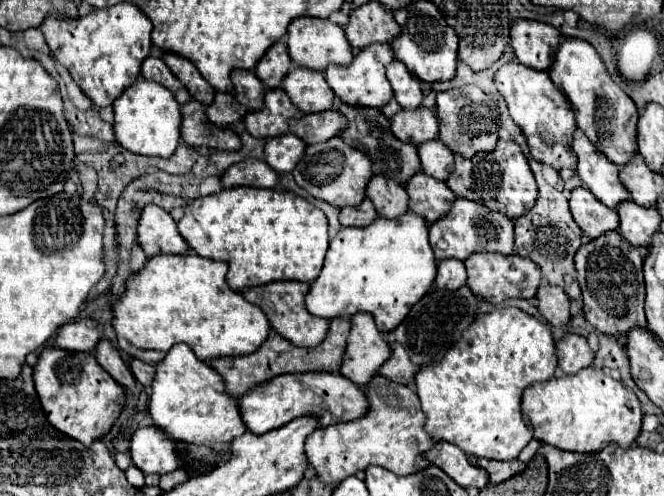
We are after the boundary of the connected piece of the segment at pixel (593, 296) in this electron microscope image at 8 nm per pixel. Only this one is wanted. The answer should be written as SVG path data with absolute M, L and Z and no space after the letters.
M617 231L603 233L597 239L581 245L575 253L575 267L583 291L583 313L587 321L601 333L617 335L627 333L631 327L645 327L645 285L643 285L643 259L645 247L629 245Z

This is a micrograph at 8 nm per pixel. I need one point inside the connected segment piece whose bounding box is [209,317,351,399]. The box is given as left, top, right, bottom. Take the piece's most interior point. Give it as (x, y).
(277, 355)

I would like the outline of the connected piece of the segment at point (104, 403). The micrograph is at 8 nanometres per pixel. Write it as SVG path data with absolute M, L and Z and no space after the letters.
M45 347L35 369L35 389L49 423L61 433L89 447L95 439L109 433L123 409L123 387L97 363L93 353L75 353L57 347Z

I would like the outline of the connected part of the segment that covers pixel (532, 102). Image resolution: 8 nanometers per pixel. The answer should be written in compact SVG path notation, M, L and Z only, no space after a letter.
M511 61L511 63L505 63L495 73L495 85L497 85L497 91L503 95L513 121L525 133L531 155L541 163L549 163L557 171L561 169L573 171L577 165L577 159L571 153L571 137L577 127L573 109L567 97L553 85L553 81L549 81L547 71L527 69L525 65Z

